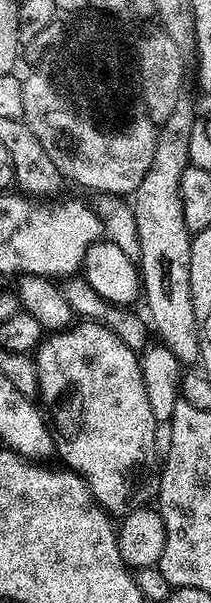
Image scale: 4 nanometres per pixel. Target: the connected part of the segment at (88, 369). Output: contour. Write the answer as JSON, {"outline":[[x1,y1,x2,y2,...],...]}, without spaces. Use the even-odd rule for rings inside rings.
{"outline":[[81,321,68,329,50,334,36,348,35,364,37,366,37,395,39,396,40,406,47,416,48,422,52,424,53,446,56,458,62,459,64,466,68,470,76,471,84,478,85,484,93,495,95,502,101,506,110,516,124,517,137,507,144,507,156,496,157,481,159,478,159,458,155,451,155,429,157,422,151,413,151,404,147,402,147,389,143,389,143,373,141,372,141,360,138,352,132,351,130,344,126,340,119,338,114,331,107,329,102,323,96,321]]}

